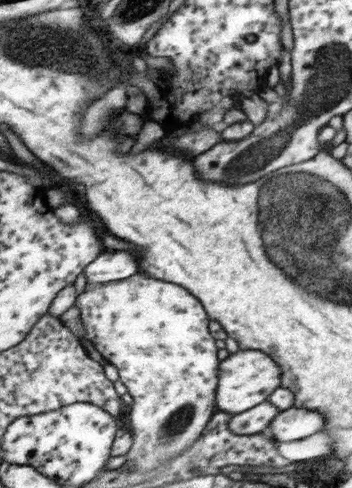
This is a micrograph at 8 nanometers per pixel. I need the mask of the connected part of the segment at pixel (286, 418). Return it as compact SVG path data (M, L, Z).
M289 409L281 411L279 419L273 425L269 425L269 431L279 441L295 441L321 431L323 425L325 425L323 415L319 415L317 411Z

